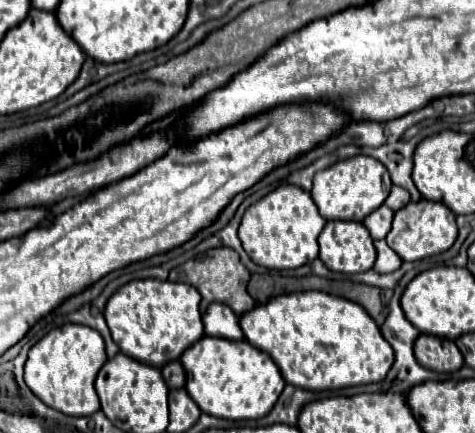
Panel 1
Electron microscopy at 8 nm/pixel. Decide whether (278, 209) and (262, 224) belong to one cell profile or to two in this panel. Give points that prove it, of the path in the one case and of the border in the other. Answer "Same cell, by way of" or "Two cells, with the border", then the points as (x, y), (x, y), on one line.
Same cell, by way of (272, 220)

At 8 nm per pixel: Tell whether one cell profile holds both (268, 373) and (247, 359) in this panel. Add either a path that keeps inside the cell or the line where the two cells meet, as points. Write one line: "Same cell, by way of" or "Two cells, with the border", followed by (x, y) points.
Same cell, by way of (253, 369)

